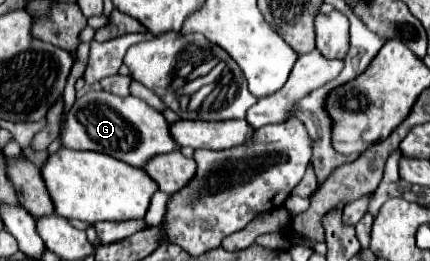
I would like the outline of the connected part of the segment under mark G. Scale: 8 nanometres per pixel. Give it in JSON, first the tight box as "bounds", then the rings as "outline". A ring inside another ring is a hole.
{"bounds":[60,91,182,167],"outline":[[[88,91],[80,99],[76,99],[66,117],[60,139],[62,145],[68,149],[102,151],[134,167],[144,167],[156,155],[182,149],[174,141],[170,125],[162,113],[150,109],[138,97],[118,97],[108,91]]]}

